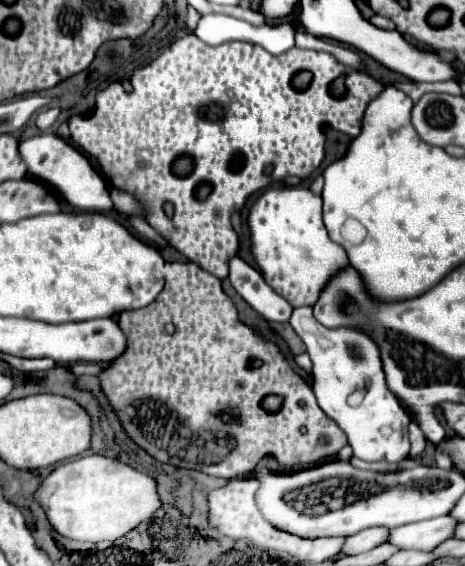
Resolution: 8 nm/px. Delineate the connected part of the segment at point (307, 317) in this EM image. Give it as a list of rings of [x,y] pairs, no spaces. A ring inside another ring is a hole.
[[[309,306],[295,308],[289,324],[307,346],[307,354],[313,362],[313,392],[317,404],[347,434],[353,456],[367,462],[399,462],[407,458],[407,426],[411,420],[385,384],[377,344],[357,330],[325,330],[325,326],[313,322]]]

